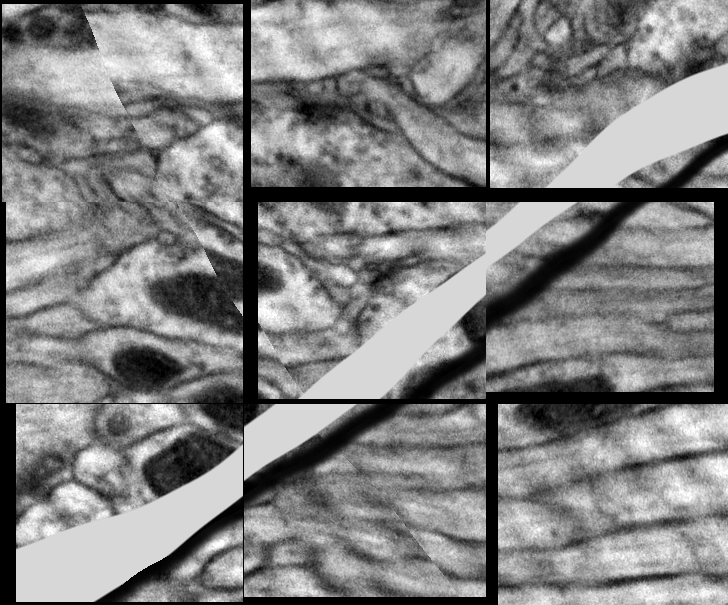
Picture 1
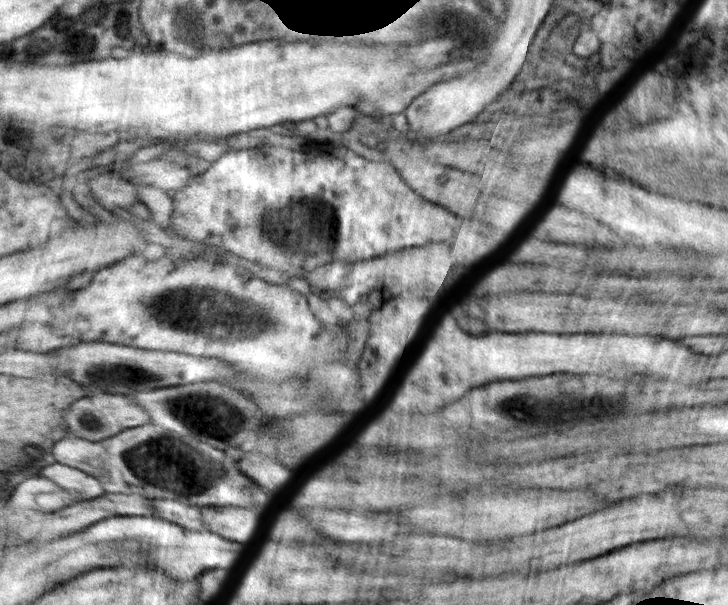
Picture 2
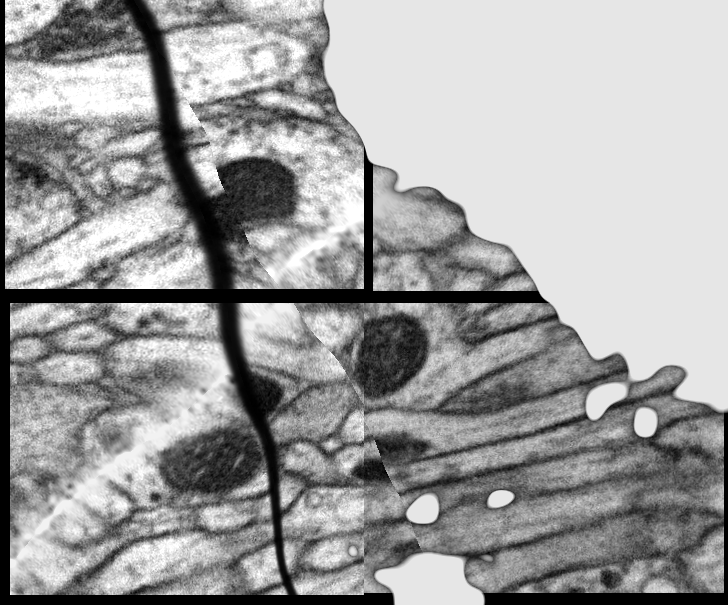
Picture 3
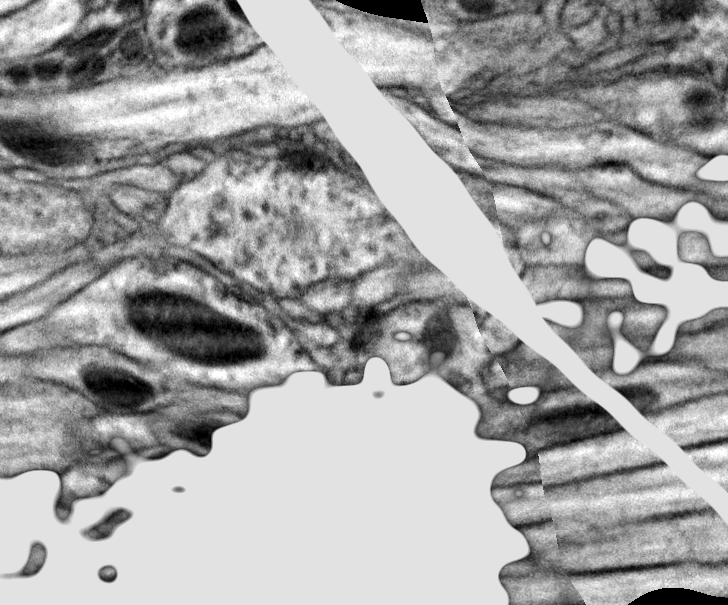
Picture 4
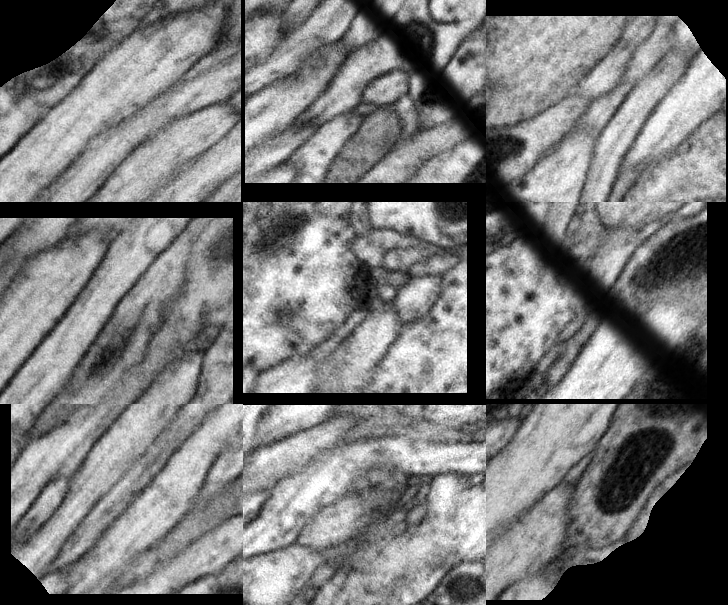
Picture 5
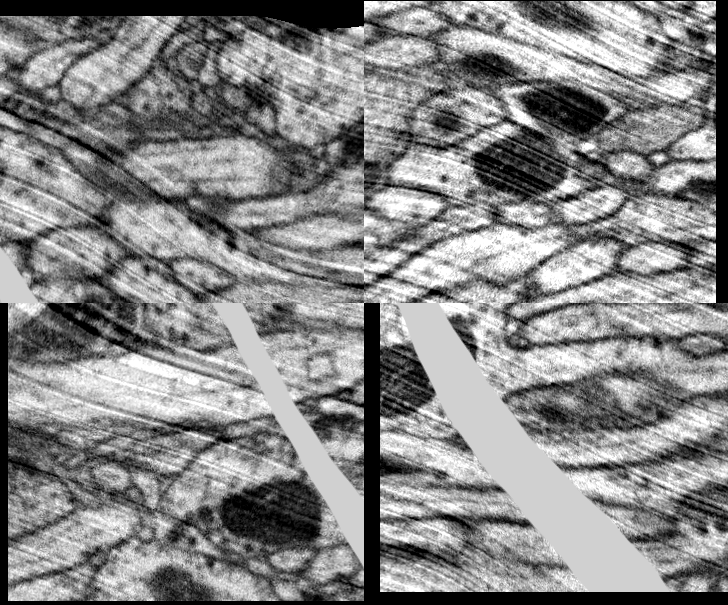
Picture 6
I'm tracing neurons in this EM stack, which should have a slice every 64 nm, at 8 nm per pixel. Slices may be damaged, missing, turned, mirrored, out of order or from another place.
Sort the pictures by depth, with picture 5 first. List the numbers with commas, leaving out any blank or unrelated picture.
5, 4, 1, 2, 6, 3

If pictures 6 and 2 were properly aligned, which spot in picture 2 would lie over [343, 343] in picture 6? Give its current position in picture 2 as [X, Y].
[313, 61]

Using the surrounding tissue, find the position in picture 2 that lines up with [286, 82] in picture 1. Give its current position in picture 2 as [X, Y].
[279, 124]

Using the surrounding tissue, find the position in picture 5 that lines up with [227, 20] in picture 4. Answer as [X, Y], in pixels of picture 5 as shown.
[655, 418]

